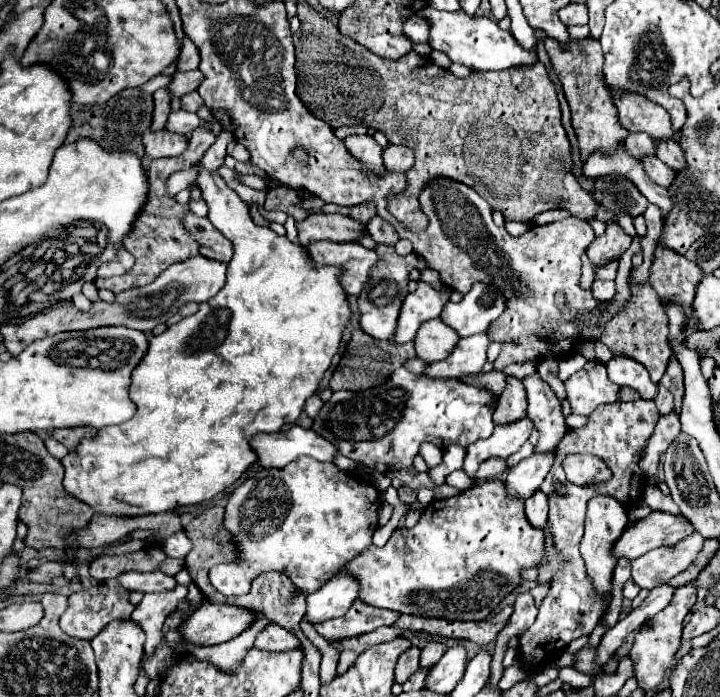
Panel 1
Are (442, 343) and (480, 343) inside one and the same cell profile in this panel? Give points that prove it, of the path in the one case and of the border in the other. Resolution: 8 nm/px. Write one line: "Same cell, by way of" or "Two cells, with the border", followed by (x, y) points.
Two cells, with the border (427, 364), (434, 364), (442, 361), (442, 359), (446, 359), (461, 338)

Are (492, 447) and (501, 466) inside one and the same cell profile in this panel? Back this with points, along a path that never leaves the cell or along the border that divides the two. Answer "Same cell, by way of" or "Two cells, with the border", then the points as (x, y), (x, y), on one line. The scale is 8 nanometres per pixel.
Two cells, with the border (478, 481), (476, 479), (476, 473), (482, 462), (493, 457), (502, 458), (506, 460)

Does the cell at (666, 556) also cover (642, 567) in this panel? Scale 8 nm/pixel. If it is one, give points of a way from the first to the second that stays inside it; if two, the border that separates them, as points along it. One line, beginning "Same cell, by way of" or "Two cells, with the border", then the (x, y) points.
Same cell, by way of (655, 567)

